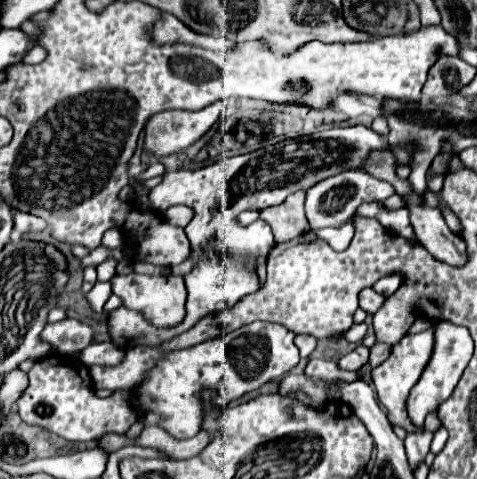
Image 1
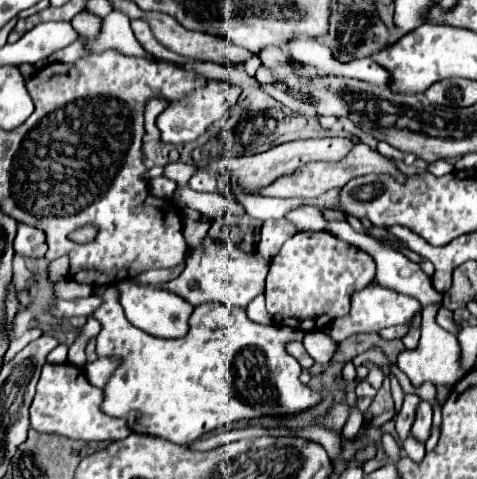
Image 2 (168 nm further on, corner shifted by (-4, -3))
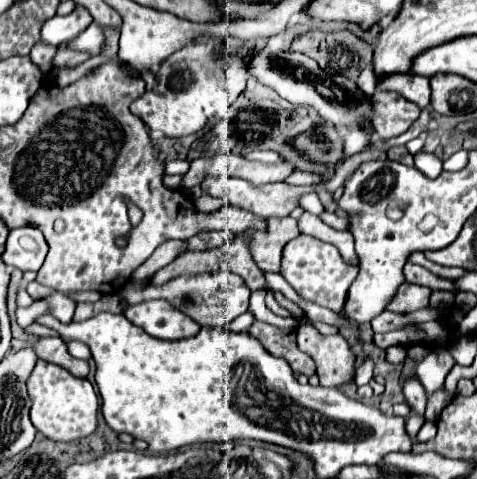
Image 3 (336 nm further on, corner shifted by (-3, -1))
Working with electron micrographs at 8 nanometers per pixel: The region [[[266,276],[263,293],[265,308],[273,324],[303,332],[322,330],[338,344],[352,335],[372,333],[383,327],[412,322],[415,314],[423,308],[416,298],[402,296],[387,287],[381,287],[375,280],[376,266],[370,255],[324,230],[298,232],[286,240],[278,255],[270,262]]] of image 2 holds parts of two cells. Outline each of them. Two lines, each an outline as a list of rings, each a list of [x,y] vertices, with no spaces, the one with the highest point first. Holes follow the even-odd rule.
[[[302,231],[284,242],[278,255],[270,262],[266,276],[263,293],[265,308],[273,324],[303,332],[315,332],[325,329],[334,319],[348,315],[351,296],[375,281],[376,266],[366,252],[354,248],[346,241],[334,238],[328,231]]]
[[[372,281],[364,290],[358,290],[353,293],[350,298],[350,310],[348,315],[342,318],[336,318],[331,321],[323,333],[328,337],[333,338],[335,342],[340,344],[344,339],[359,333],[372,333],[383,327],[391,327],[396,325],[403,325],[412,322],[417,312],[423,308],[422,304],[417,302],[416,298],[402,296],[402,294],[381,287],[377,281]]]

